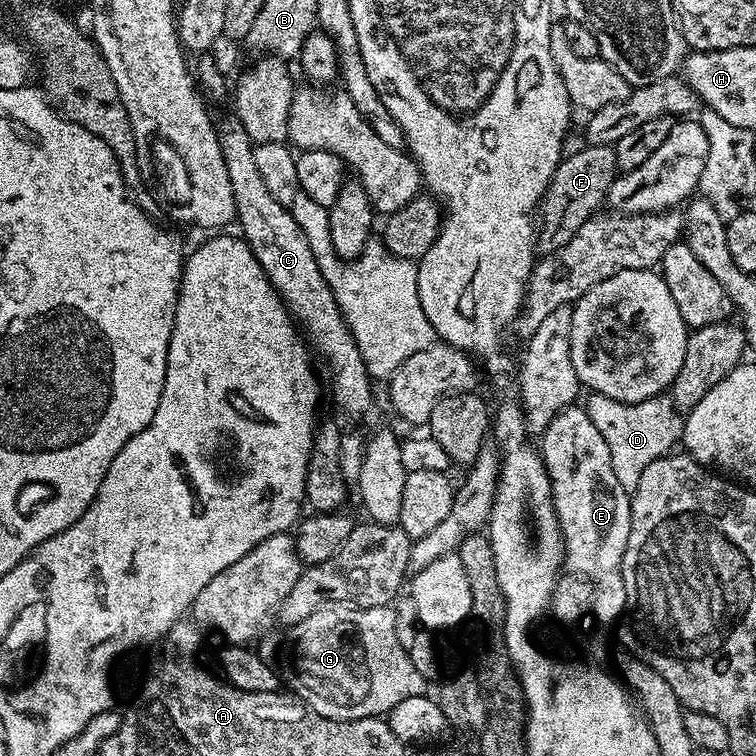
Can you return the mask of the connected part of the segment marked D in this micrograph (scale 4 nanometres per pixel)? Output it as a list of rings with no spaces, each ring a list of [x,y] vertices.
[[[591,393],[587,398],[587,402],[584,402],[585,412],[610,449],[614,474],[618,482],[631,492],[636,488],[646,466],[658,457],[667,455],[673,449],[671,447],[681,441],[684,432],[683,415],[667,393],[632,404],[617,402],[596,393]]]

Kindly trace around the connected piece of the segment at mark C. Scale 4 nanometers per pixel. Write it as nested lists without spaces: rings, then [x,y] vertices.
[[[238,124],[219,131],[219,146],[223,162],[230,177],[230,188],[234,192],[236,222],[239,231],[258,258],[268,280],[275,286],[281,300],[288,305],[289,313],[298,321],[307,343],[324,358],[332,378],[330,390],[337,406],[354,420],[372,424],[379,420],[380,410],[372,394],[372,379],[362,362],[352,332],[337,306],[329,284],[318,270],[317,260],[303,234],[302,228],[293,220],[291,211],[270,195],[270,190],[259,177],[254,161],[255,145]]]

